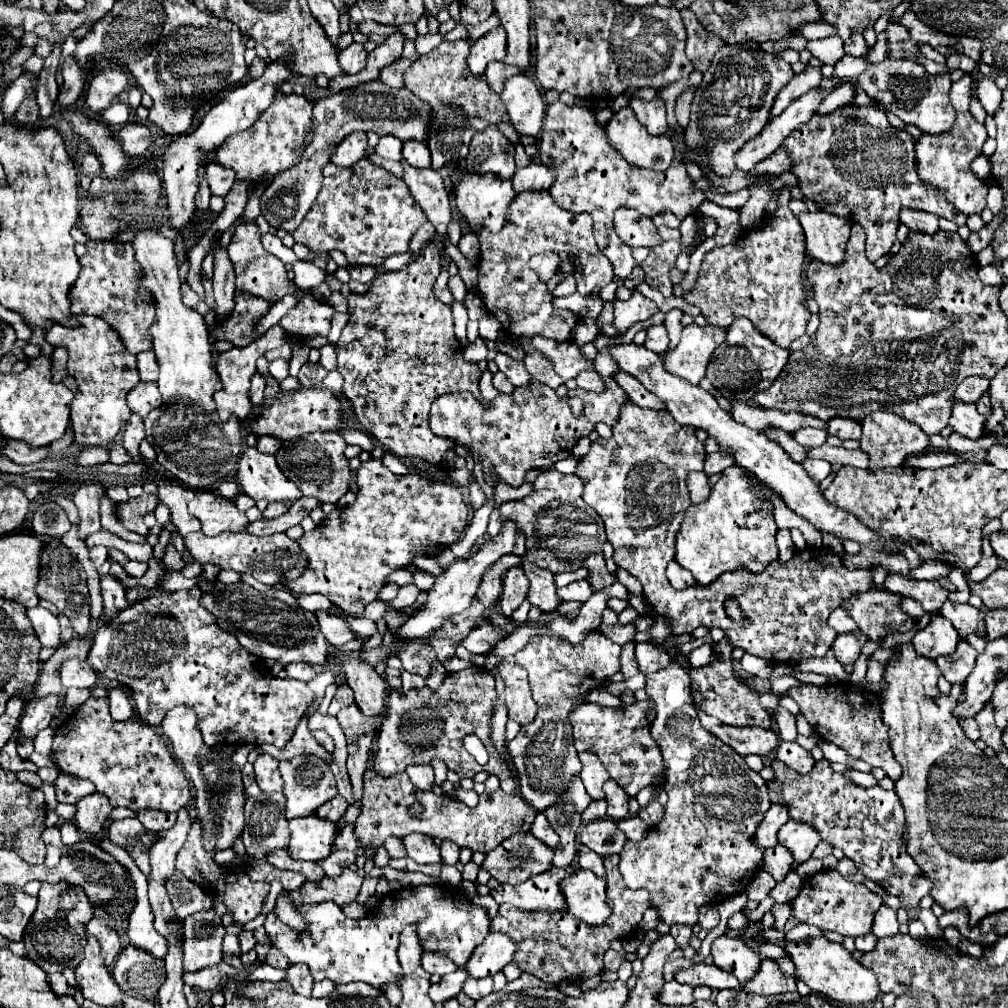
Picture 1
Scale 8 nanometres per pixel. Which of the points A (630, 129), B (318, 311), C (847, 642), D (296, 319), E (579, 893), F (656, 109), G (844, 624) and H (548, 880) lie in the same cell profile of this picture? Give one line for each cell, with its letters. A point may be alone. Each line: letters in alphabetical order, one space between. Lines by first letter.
A
B D
C
E
F
G
H

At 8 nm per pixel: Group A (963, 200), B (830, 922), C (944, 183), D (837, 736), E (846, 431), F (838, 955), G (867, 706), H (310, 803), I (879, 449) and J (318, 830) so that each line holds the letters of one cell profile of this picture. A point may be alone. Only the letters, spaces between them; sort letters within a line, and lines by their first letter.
A C
B
D G
E
F
H
I
J

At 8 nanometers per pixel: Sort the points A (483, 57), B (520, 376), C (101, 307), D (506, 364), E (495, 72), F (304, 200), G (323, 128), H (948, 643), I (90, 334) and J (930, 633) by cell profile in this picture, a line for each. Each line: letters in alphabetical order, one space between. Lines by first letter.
A
B D
C
E
F G
H J
I

